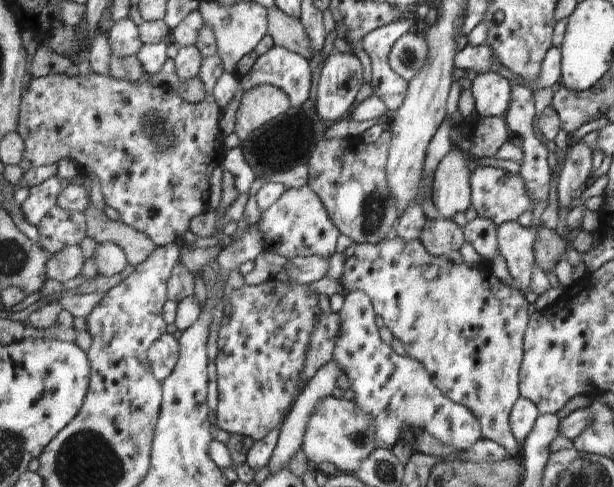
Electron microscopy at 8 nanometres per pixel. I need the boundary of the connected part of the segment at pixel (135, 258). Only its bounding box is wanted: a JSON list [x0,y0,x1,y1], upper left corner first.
[86,203,156,267]

